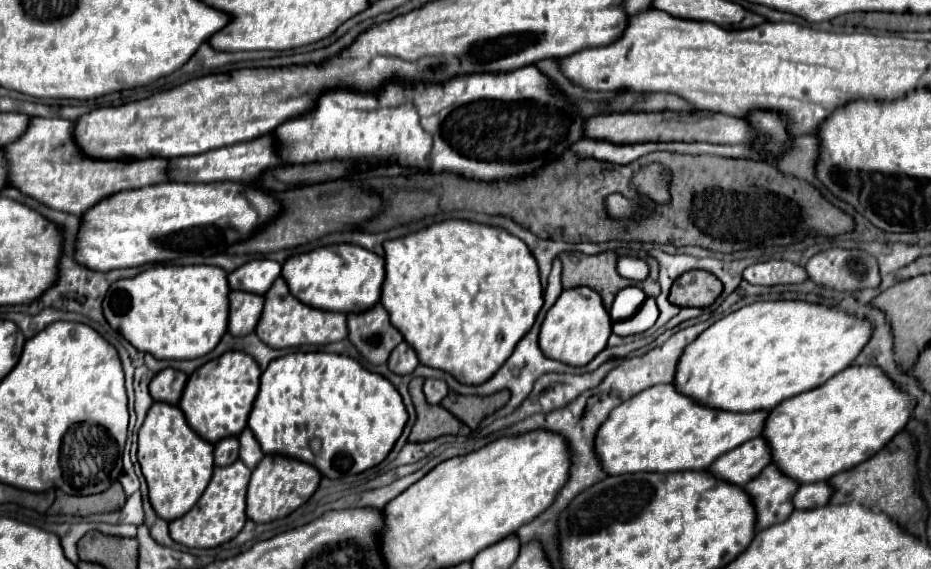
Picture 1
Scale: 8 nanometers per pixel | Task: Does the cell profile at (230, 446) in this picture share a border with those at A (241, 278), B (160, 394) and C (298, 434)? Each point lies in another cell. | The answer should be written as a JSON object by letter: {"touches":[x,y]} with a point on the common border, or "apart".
{"A":"apart","B":"apart","C":"apart"}

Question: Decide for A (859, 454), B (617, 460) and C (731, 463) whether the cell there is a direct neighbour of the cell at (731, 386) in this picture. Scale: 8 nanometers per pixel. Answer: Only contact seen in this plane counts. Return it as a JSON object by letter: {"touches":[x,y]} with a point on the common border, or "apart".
{"A":{"touches":[808,390]},"B":{"touches":[713,408]},"C":"apart"}

